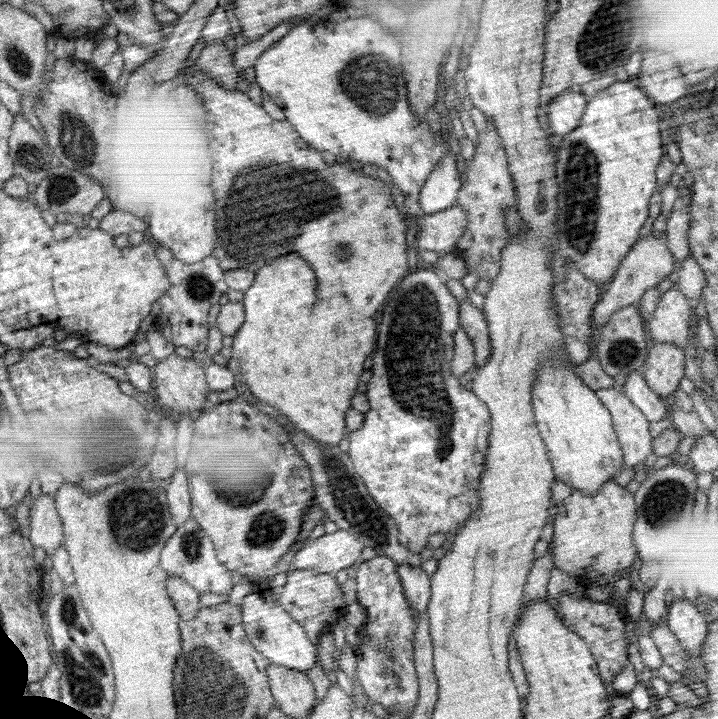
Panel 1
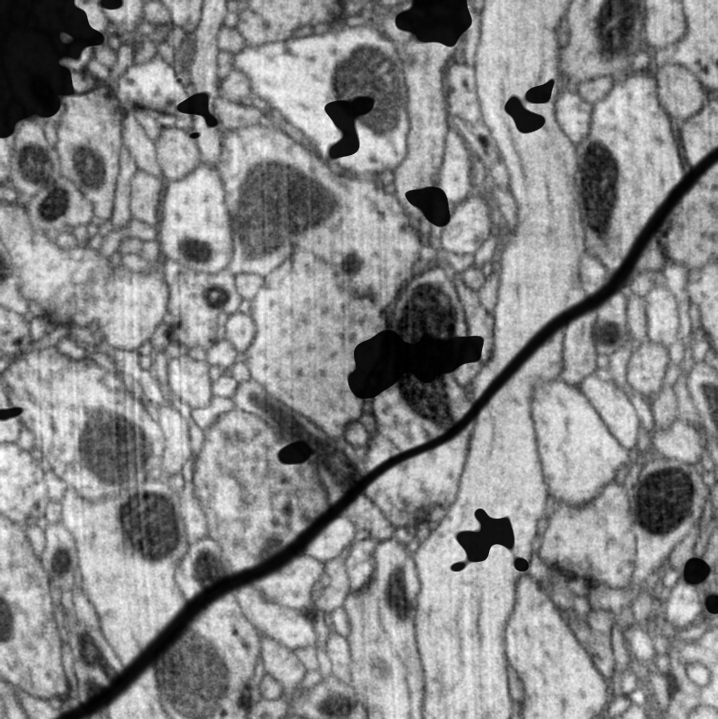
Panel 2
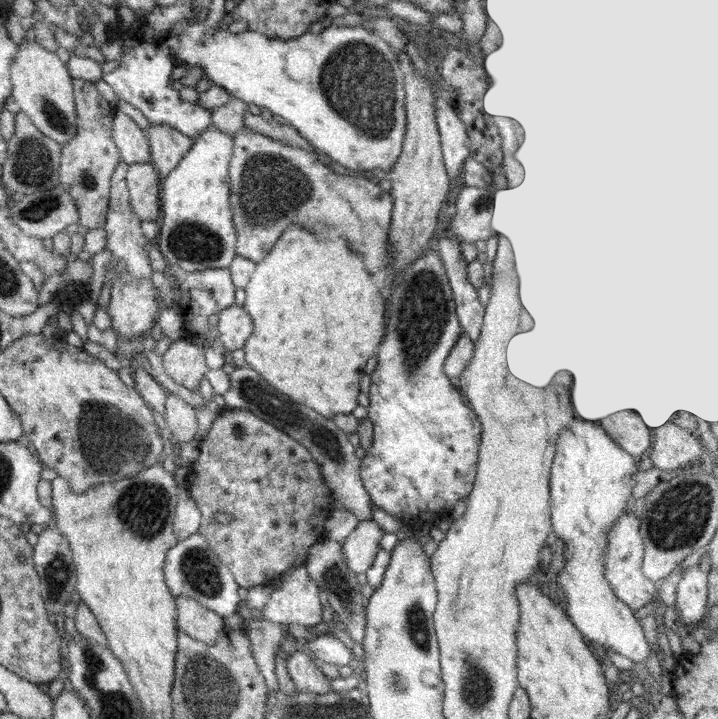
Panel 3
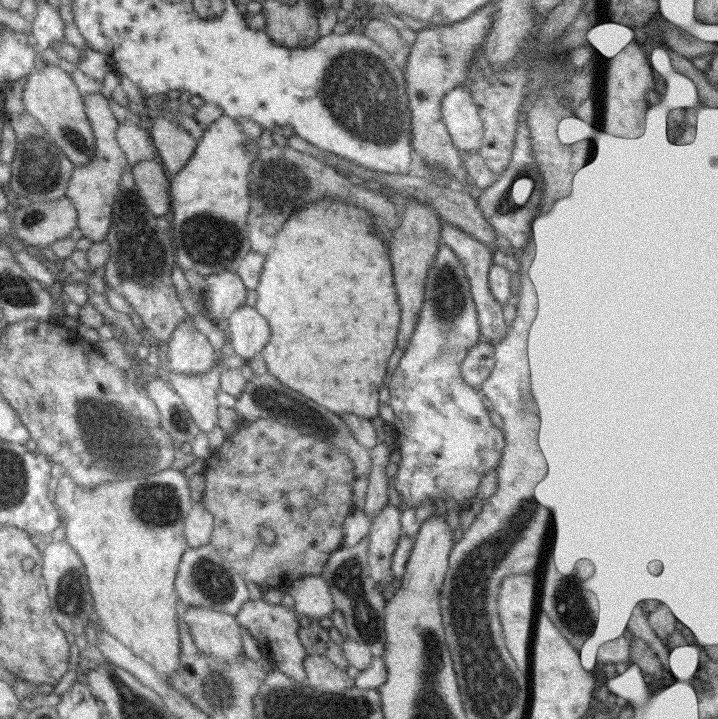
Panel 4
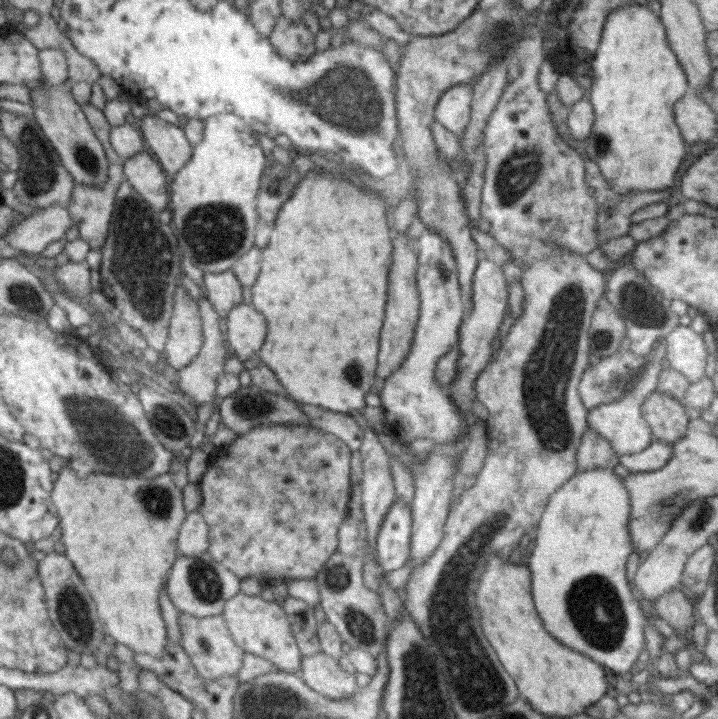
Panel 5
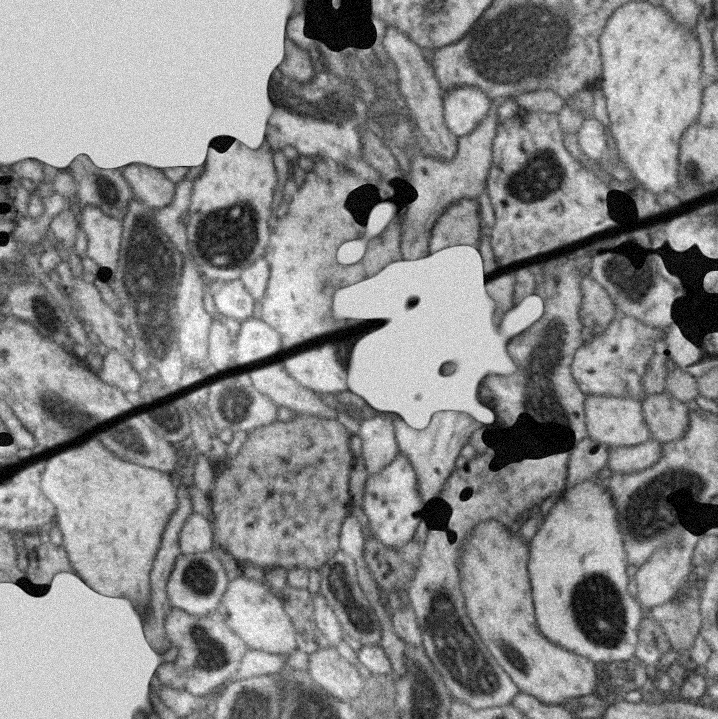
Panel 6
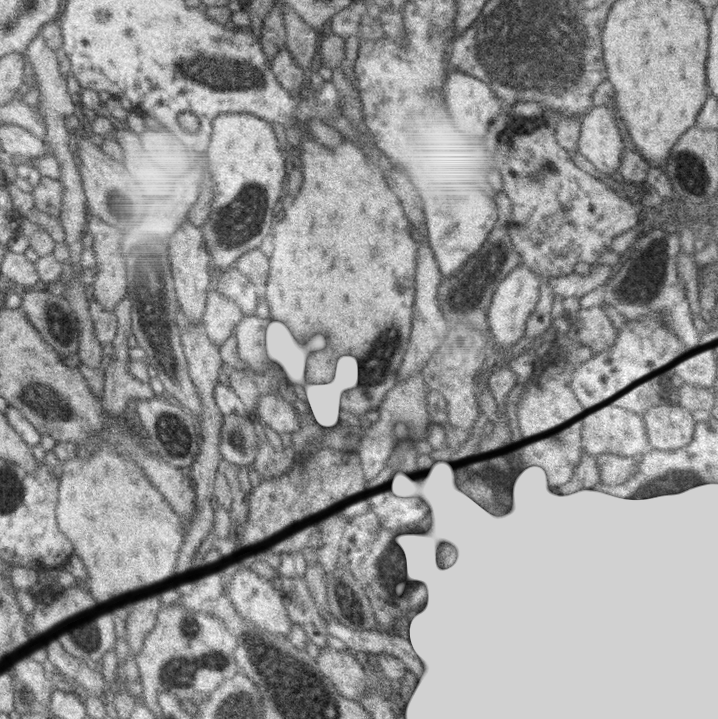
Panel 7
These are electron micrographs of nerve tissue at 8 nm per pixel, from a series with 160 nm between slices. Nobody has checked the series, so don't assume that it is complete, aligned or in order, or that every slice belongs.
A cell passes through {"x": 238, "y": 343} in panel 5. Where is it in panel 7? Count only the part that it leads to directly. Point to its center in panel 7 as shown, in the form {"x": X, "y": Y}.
{"x": 258, "y": 340}

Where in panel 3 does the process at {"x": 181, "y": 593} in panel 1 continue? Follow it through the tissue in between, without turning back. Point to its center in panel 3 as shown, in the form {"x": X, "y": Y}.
{"x": 200, "y": 623}

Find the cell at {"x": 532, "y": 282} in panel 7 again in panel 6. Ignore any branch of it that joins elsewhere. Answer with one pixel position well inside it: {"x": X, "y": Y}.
{"x": 433, "y": 447}

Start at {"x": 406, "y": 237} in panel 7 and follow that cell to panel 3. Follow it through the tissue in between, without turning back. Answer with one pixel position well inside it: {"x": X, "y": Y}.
{"x": 316, "y": 316}

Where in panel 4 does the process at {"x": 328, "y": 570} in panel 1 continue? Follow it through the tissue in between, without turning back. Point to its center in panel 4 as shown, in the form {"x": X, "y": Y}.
{"x": 386, "y": 532}

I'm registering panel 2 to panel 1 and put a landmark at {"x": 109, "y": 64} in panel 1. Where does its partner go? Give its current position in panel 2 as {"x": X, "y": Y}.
{"x": 114, "y": 69}

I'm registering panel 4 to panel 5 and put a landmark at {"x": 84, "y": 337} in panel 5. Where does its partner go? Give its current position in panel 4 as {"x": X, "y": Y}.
{"x": 88, "y": 337}

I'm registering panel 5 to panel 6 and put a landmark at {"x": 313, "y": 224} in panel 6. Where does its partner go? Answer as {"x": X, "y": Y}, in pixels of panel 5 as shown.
{"x": 308, "y": 212}

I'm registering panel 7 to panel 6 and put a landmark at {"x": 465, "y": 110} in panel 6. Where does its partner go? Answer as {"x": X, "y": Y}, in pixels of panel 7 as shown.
{"x": 464, "y": 107}

